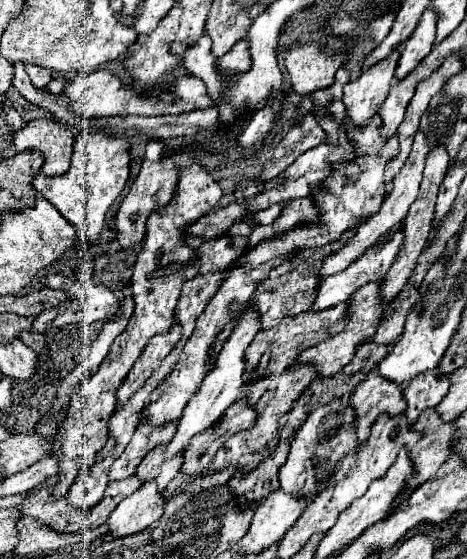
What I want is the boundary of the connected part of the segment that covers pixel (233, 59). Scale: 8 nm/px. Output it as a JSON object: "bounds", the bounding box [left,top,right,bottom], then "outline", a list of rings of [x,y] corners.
{"bounds":[217,38,249,74],"outline":[[[241,38],[225,56],[217,58],[217,66],[225,70],[225,74],[237,74],[237,70],[249,70],[249,44]]]}

